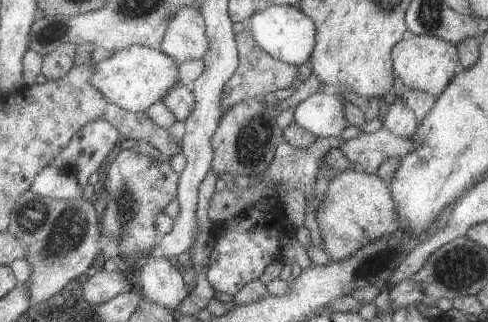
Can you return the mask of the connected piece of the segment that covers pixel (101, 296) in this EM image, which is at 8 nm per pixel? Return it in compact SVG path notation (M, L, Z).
M99 271L83 284L81 294L85 300L89 301L92 305L100 305L107 302L110 298L125 291L129 286L126 280L127 272L117 271Z

